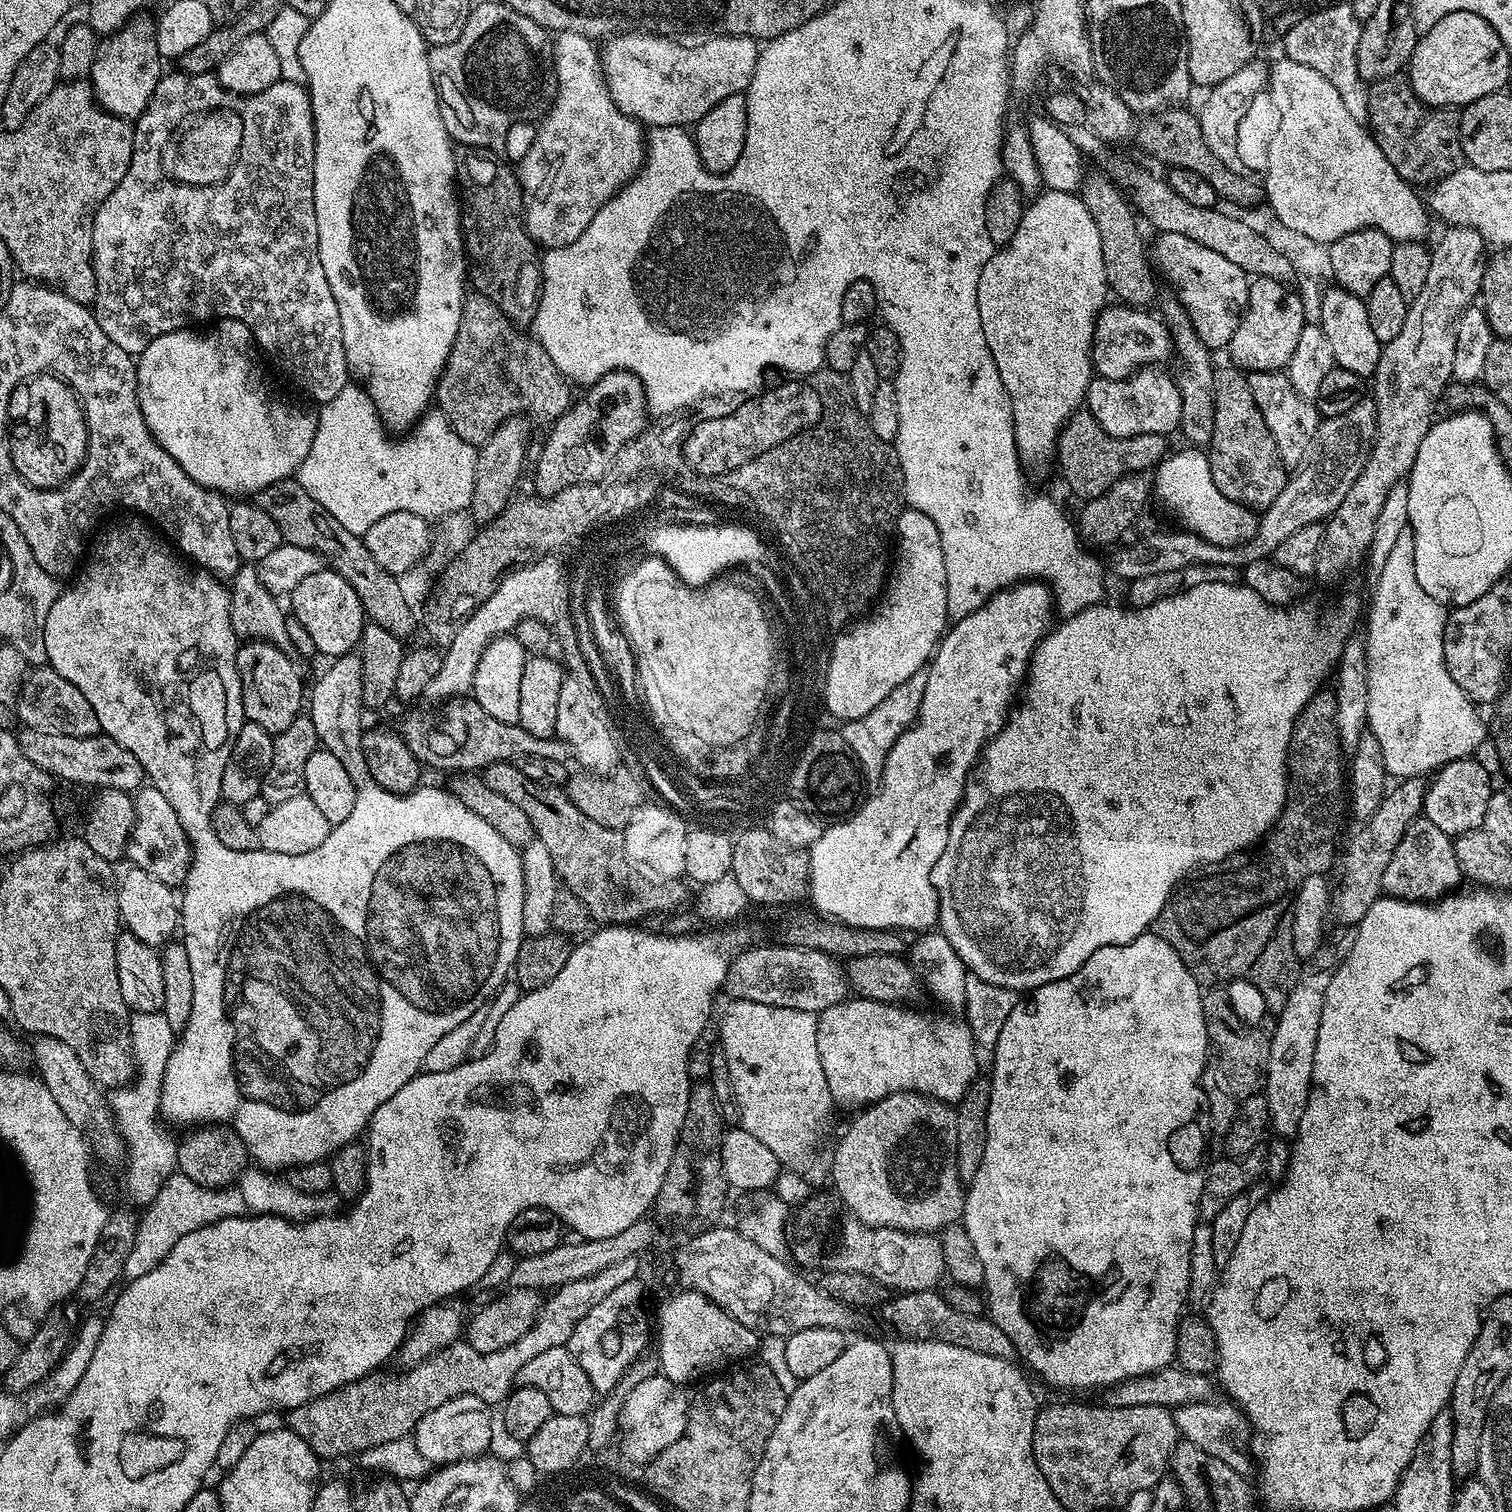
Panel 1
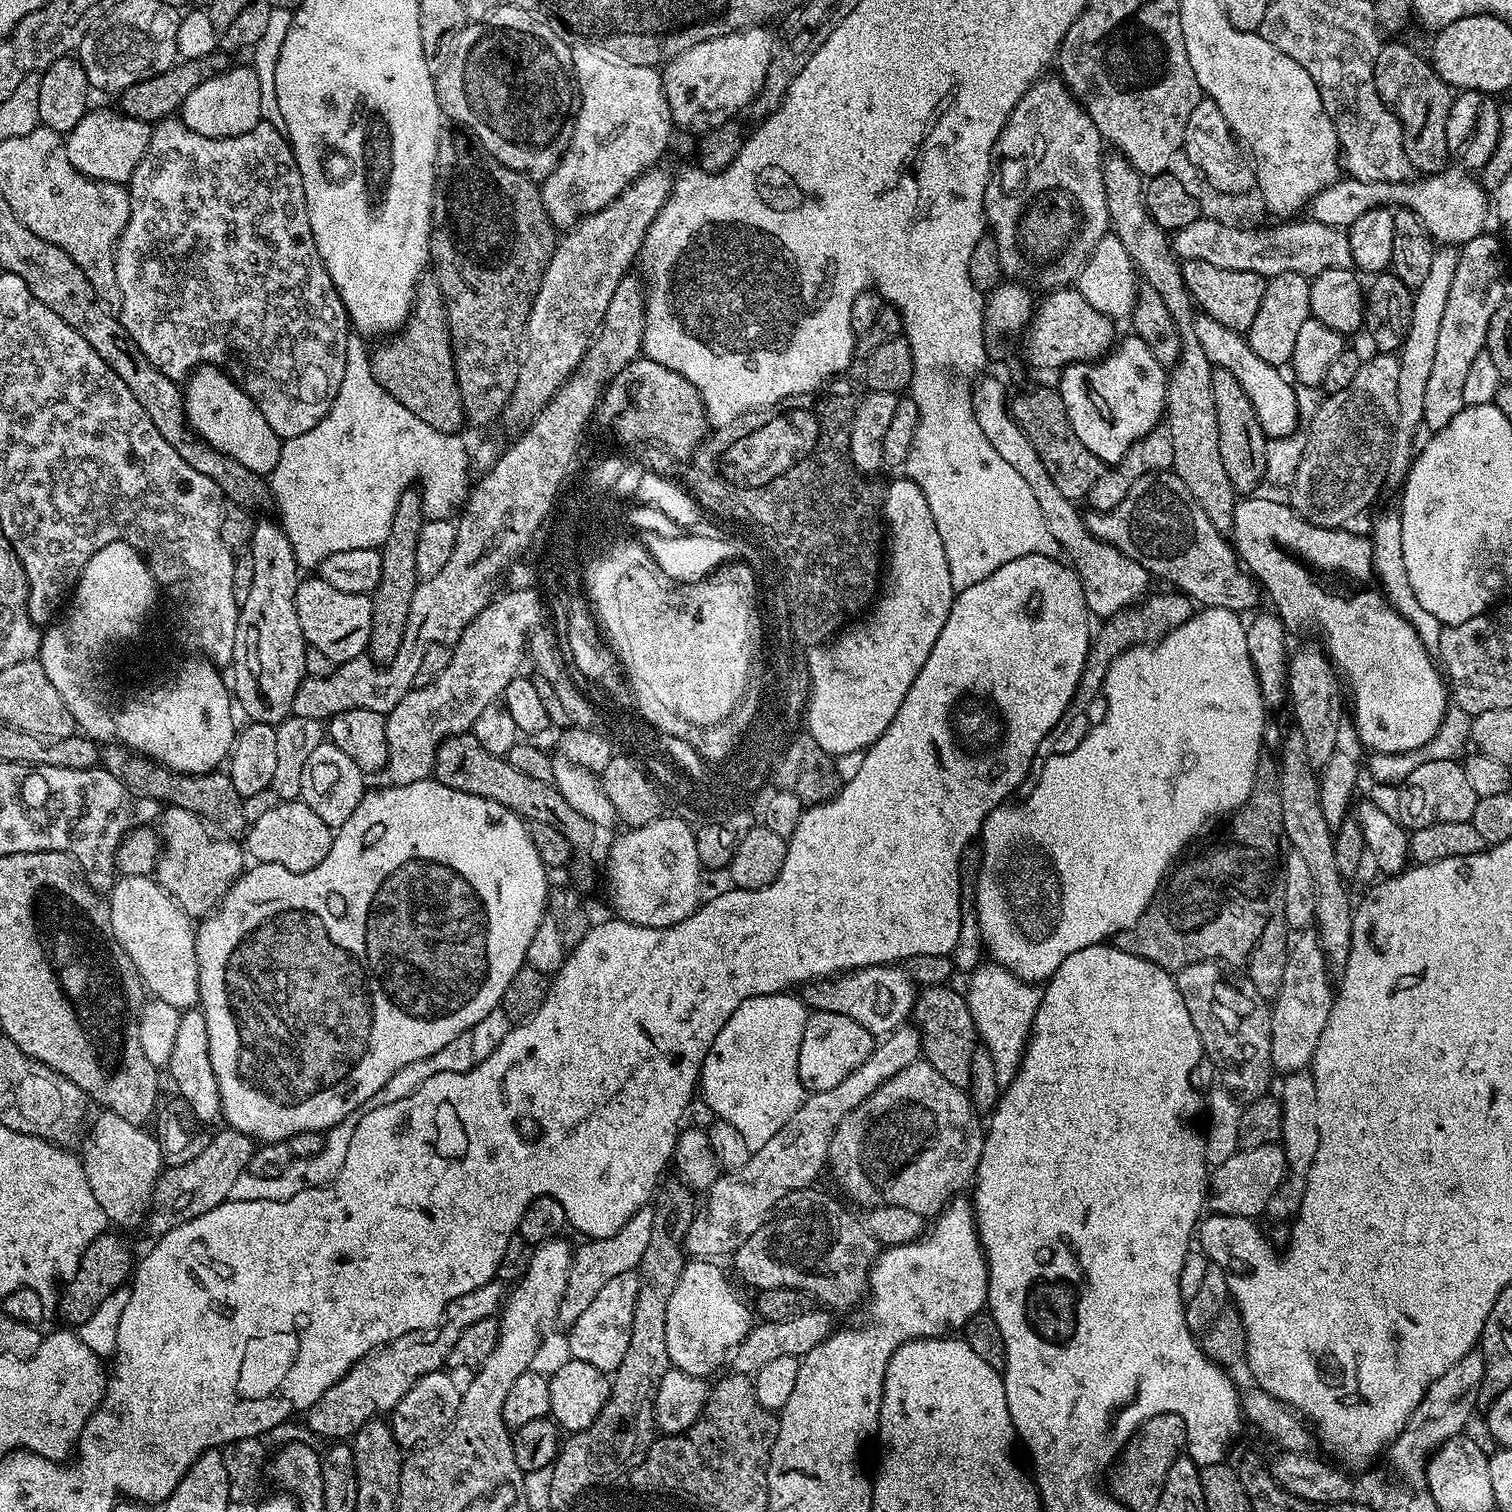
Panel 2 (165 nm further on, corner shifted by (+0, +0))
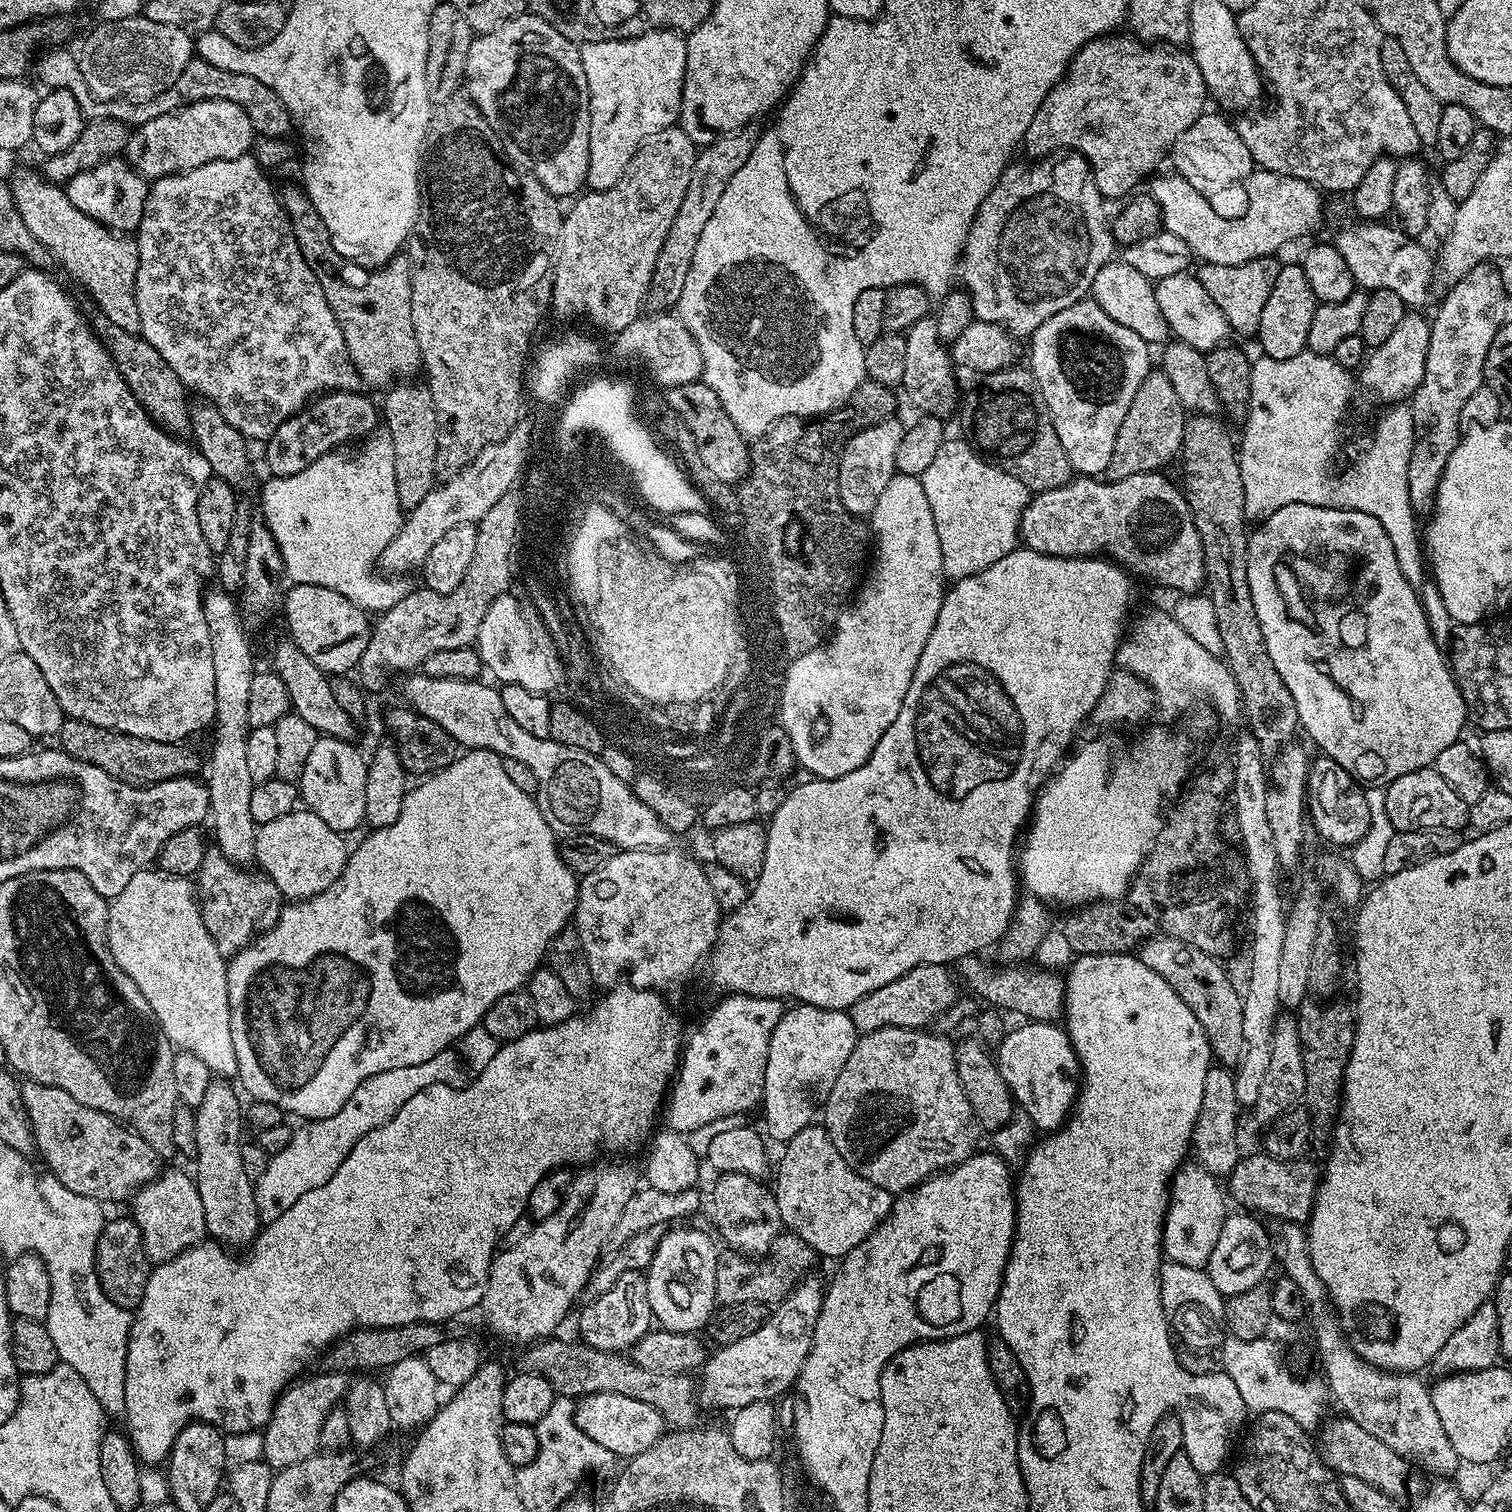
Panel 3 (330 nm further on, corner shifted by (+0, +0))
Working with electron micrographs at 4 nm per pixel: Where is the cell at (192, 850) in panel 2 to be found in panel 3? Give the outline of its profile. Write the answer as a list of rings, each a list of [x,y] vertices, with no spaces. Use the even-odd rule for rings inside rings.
[[[218,850],[211,851],[205,851],[201,855],[194,887],[198,893],[204,925],[218,948],[218,954],[231,958],[237,956],[254,939],[254,934],[265,932],[274,926],[282,907],[280,885],[263,874],[257,874],[251,880],[241,865],[232,864]]]

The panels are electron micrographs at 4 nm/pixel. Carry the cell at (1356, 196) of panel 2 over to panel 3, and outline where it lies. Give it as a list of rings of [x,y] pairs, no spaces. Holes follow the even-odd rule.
[[[1253,170],[1246,181],[1248,205],[1244,213],[1227,220],[1222,213],[1216,212],[1209,197],[1194,190],[1194,186],[1190,186],[1190,182],[1183,180],[1179,174],[1171,175],[1157,175],[1150,188],[1150,195],[1160,204],[1163,231],[1182,238],[1193,257],[1205,264],[1238,266],[1259,256],[1279,253],[1279,248],[1287,240],[1296,240],[1314,231],[1324,220],[1325,197],[1321,189],[1302,178]]]

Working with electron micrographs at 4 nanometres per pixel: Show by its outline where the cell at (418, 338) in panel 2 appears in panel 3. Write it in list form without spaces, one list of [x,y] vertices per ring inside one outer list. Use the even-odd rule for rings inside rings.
[[[303,187],[288,188],[279,193],[284,213],[290,217],[296,230],[296,241],[304,255],[304,261],[316,269],[326,302],[334,310],[334,318],[342,330],[350,362],[356,367],[361,381],[372,388],[387,389],[389,386],[407,381],[422,368],[418,342],[412,325],[412,263],[407,251],[401,250],[388,261],[368,273],[356,264],[344,264],[339,268],[336,260],[328,256],[319,260],[320,252],[312,245],[308,235],[312,232],[311,220],[316,211]]]

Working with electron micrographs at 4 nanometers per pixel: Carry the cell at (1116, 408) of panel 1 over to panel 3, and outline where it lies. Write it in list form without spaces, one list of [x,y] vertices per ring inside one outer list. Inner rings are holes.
[[[1092,298],[1082,299],[1074,306],[1066,306],[1066,310],[1058,310],[1058,314],[1046,318],[1046,322],[1042,322],[1042,326],[1038,326],[1038,330],[1032,332],[1030,343],[1032,345],[1026,348],[1026,356],[1028,352],[1026,364],[1032,377],[1036,380],[1037,386],[1042,390],[1042,398],[1052,415],[1052,425],[1058,434],[1058,442],[1062,442],[1062,450],[1066,450],[1066,458],[1070,458],[1073,473],[1093,478],[1107,473],[1110,454],[1114,454],[1114,442],[1118,438],[1118,426],[1122,426],[1122,418],[1126,418],[1126,410],[1130,410],[1130,402],[1134,402],[1134,394],[1138,394],[1138,386],[1142,386],[1142,382],[1148,377],[1150,371],[1150,365],[1148,365],[1149,343],[1132,330],[1127,329],[1126,326],[1114,322],[1113,318],[1110,318],[1110,315],[1102,310],[1102,306],[1096,304]]]

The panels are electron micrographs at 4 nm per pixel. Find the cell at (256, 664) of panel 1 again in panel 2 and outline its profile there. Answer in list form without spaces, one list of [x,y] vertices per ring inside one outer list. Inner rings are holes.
[[[257,519],[247,551],[254,562],[254,578],[239,601],[238,622],[234,630],[234,654],[230,688],[235,703],[254,724],[278,725],[292,715],[294,694],[306,679],[308,645],[298,626],[296,591],[302,579],[290,538],[275,519]]]

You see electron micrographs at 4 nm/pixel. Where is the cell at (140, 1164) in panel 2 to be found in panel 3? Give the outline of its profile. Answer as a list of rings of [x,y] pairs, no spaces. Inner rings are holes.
[[[161,1171],[147,1184],[136,1189],[130,1200],[130,1205],[132,1204],[130,1219],[138,1226],[140,1237],[144,1243],[144,1254],[152,1262],[174,1259],[178,1254],[182,1254],[184,1249],[197,1243],[205,1235],[202,1200],[198,1198],[195,1179],[189,1173],[187,1176],[184,1172],[163,1172]]]

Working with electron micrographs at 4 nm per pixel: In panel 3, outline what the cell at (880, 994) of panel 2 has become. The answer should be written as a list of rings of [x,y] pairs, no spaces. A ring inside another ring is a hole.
[[[943,964],[914,966],[914,970],[902,974],[902,978],[894,978],[894,982],[886,982],[886,986],[878,986],[878,990],[870,990],[870,994],[858,998],[851,1006],[850,1015],[860,1034],[883,1028],[923,1029],[956,1003],[956,986],[957,977]]]

